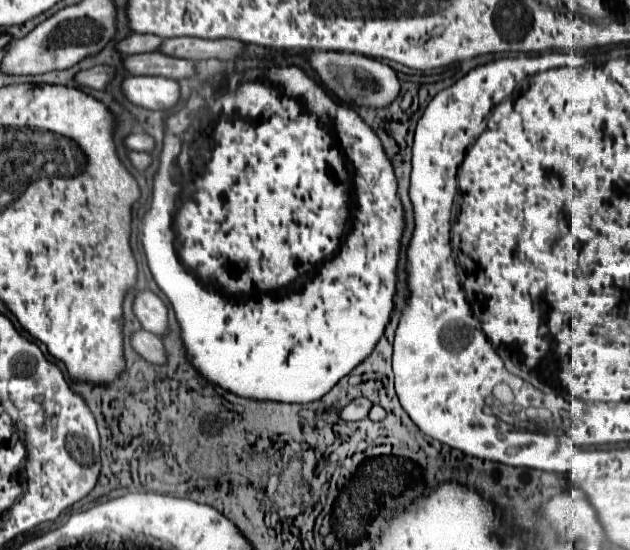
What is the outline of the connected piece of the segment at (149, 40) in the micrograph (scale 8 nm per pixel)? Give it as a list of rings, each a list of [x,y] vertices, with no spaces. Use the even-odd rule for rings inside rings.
[[[129,34],[127,38],[119,40],[115,44],[115,50],[119,54],[139,54],[139,52],[153,52],[157,46],[161,44],[161,38],[159,36],[153,36],[153,34]]]

